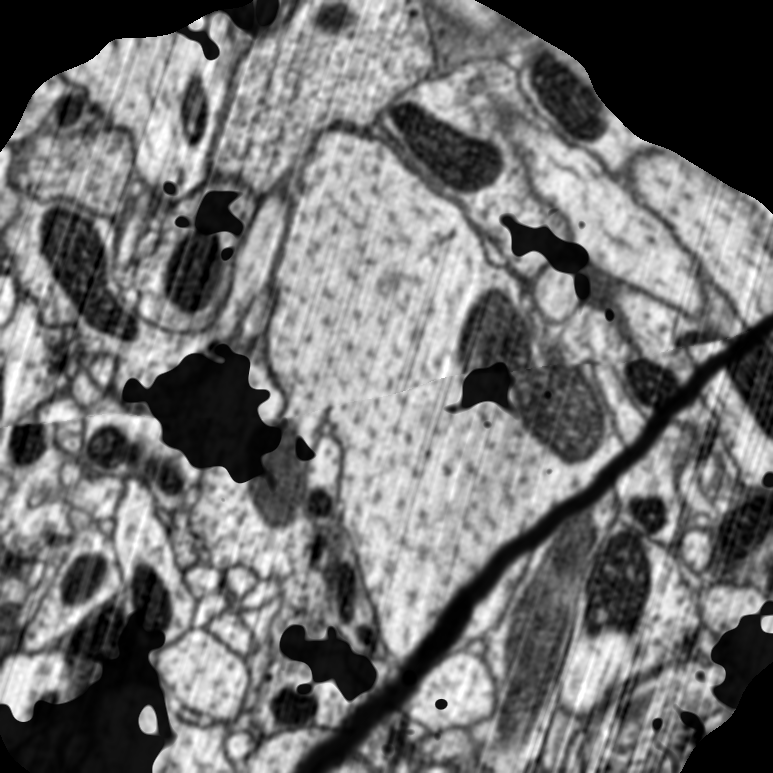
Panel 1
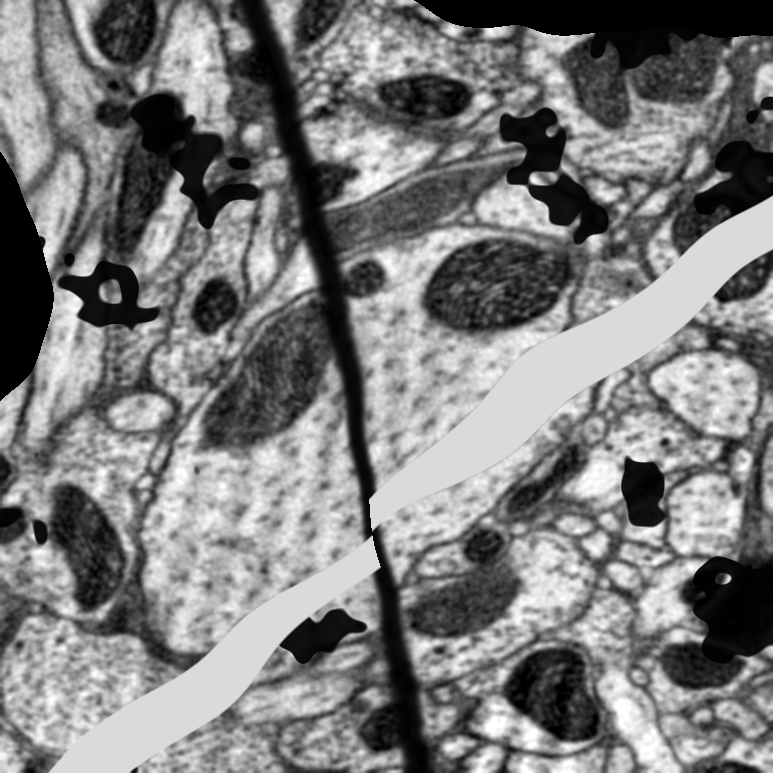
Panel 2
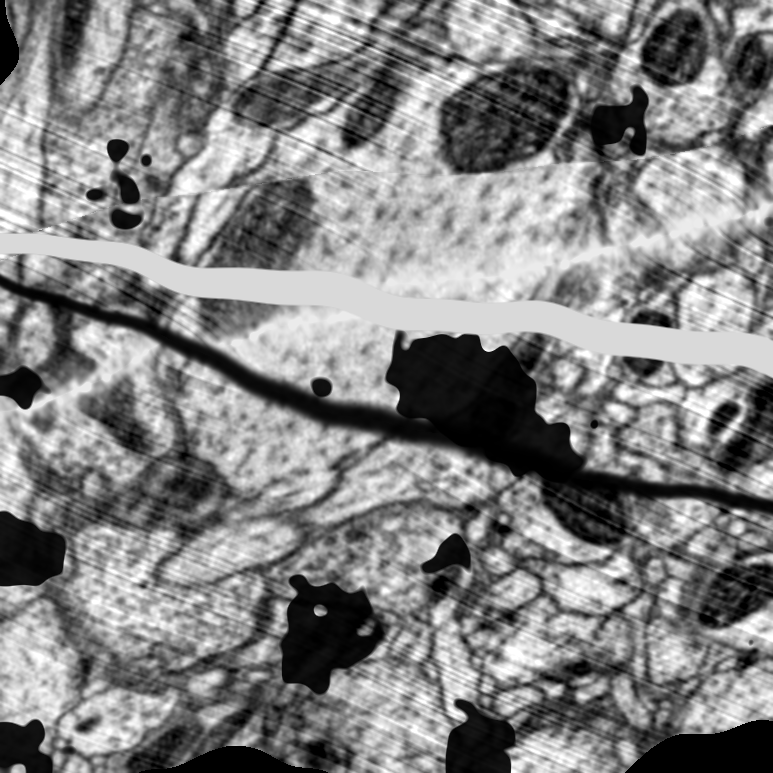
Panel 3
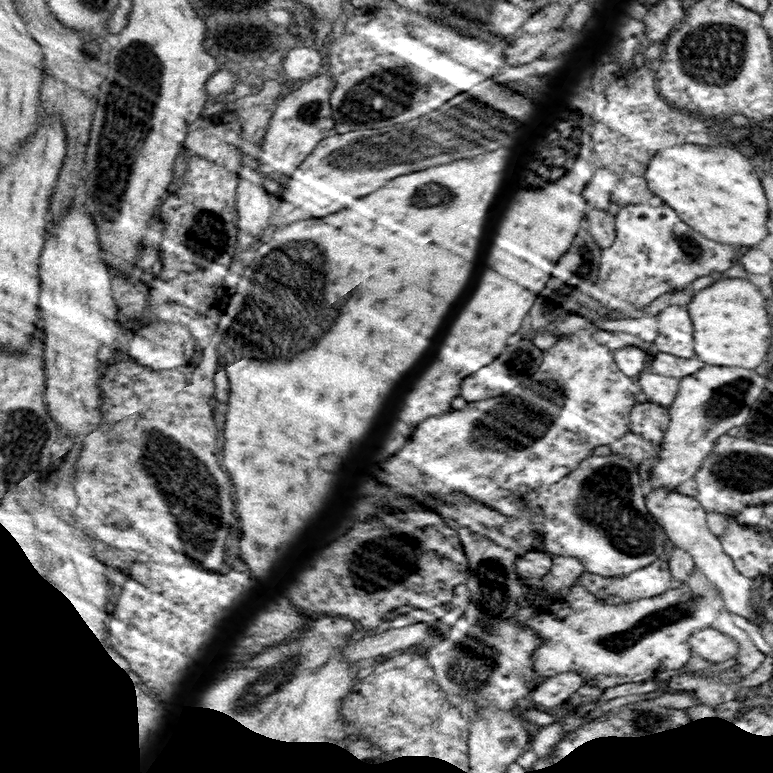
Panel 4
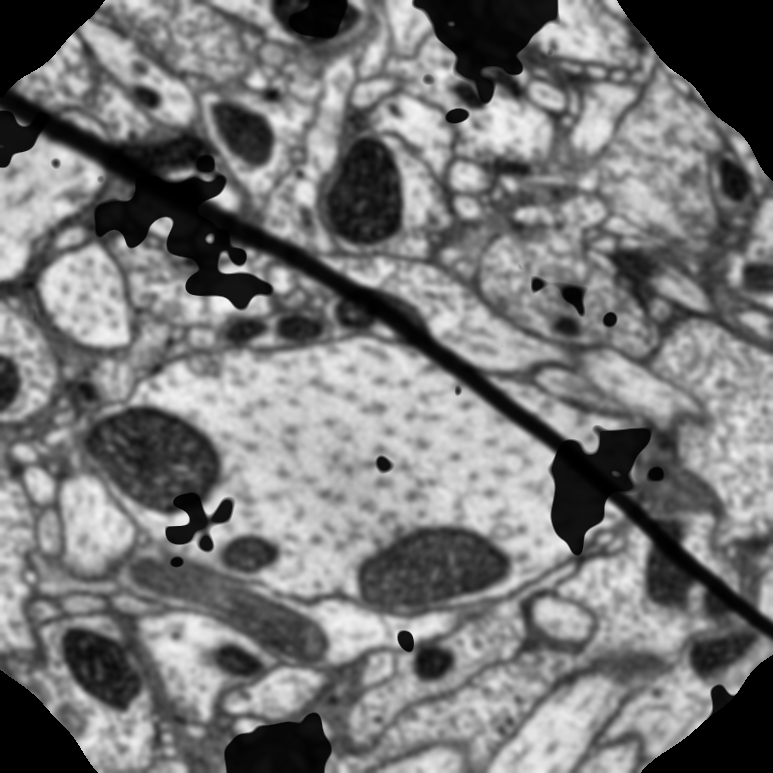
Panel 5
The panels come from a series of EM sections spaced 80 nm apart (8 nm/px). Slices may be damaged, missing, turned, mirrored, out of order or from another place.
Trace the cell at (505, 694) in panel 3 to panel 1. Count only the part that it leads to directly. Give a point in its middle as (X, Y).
(3, 293)

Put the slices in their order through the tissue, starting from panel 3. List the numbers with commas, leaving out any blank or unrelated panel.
3, 5, 2, 4, 1

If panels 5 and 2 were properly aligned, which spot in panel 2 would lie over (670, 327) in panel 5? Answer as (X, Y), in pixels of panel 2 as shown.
(271, 771)

